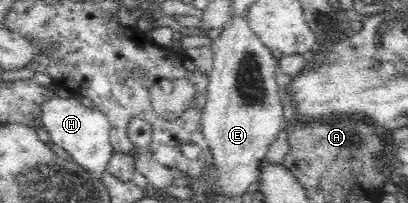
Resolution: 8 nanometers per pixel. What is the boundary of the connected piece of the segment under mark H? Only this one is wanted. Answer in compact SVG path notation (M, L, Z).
M63 92L45 101L41 111L42 122L50 135L51 142L63 147L75 162L84 165L84 168L91 173L100 175L105 172L105 167L114 151L109 143L109 120L101 110L95 107L89 108L81 104L76 96Z

